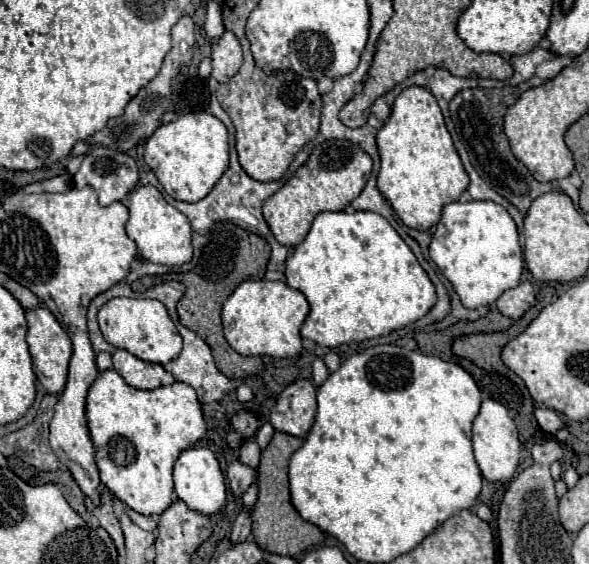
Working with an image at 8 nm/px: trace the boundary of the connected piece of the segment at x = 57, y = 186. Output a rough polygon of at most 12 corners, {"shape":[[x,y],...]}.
{"shape":[[59,175],[22,188],[24,193],[61,193],[71,176]]}

